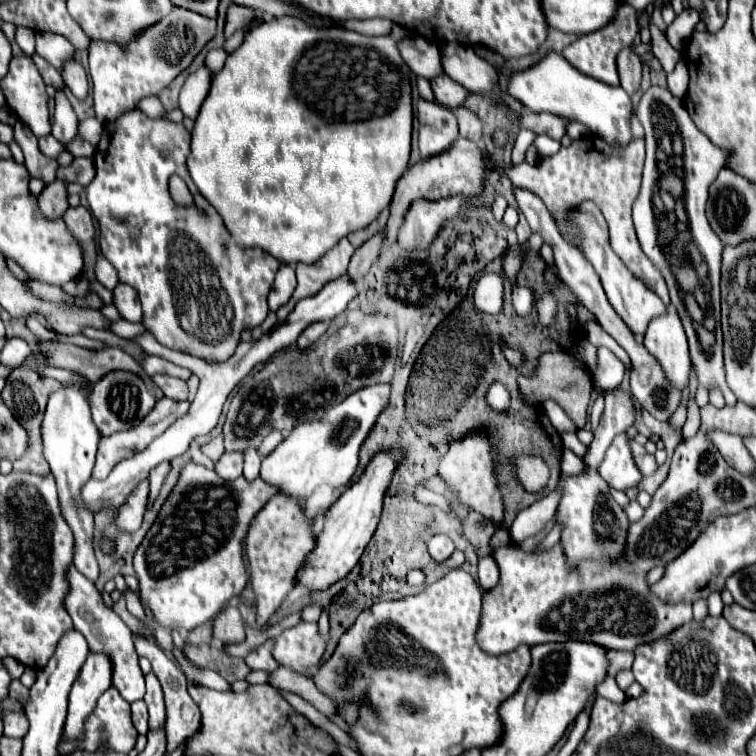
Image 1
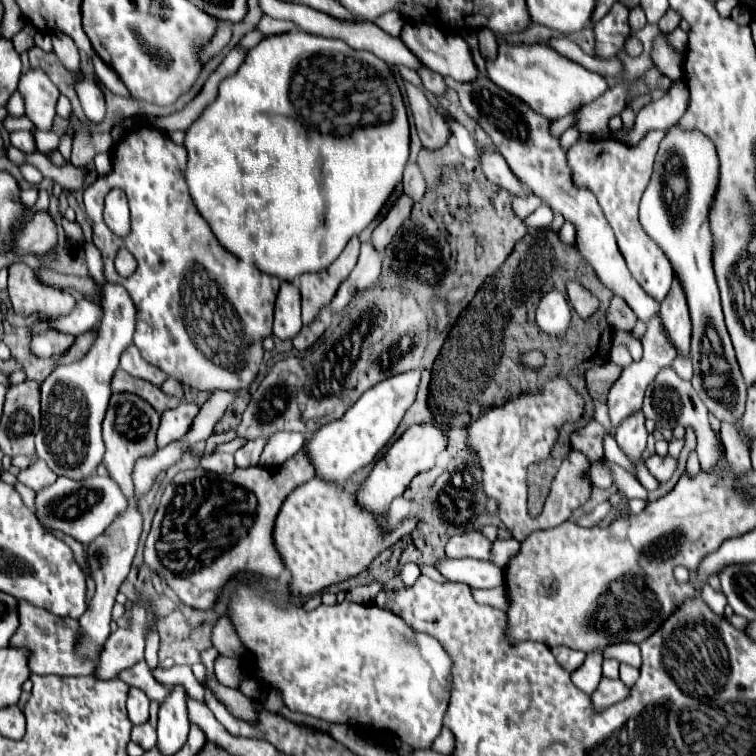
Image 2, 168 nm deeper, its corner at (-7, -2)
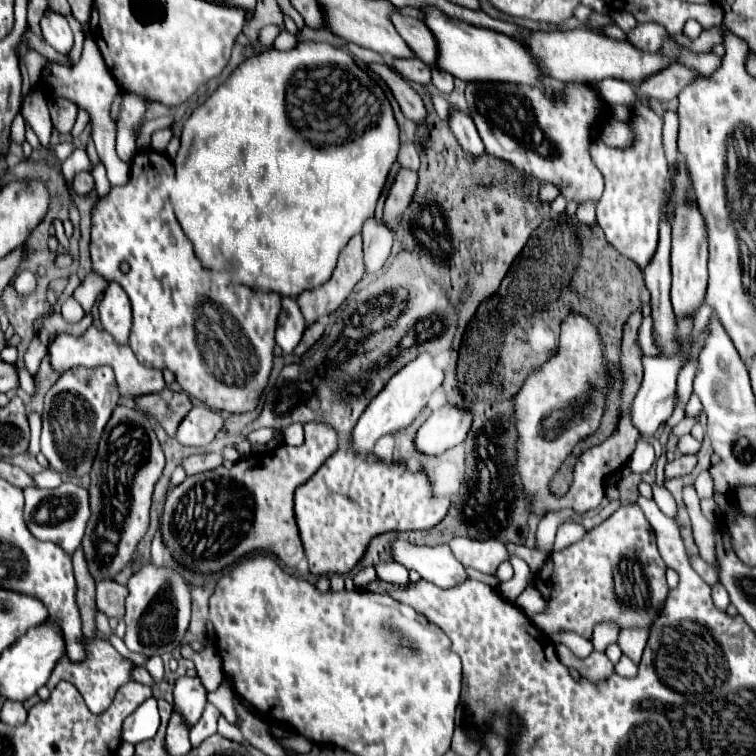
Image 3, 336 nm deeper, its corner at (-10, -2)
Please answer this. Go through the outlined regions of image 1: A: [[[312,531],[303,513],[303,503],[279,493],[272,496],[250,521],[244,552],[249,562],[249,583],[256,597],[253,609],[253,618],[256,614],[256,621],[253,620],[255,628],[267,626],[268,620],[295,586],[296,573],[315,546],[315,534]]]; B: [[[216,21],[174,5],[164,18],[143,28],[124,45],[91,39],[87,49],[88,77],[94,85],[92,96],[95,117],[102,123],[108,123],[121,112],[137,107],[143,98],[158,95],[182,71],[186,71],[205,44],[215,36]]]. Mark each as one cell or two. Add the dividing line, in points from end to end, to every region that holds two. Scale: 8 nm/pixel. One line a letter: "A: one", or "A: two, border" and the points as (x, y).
A: one
B: one

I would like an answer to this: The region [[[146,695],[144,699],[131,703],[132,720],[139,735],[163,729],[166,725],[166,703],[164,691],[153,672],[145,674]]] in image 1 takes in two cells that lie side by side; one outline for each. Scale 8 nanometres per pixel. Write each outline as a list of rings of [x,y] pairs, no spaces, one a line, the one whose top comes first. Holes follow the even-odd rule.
[[[153,672],[145,674],[146,695],[144,695],[144,702],[147,704],[149,712],[148,726],[149,731],[156,731],[163,729],[166,725],[166,703],[164,691]]]
[[[138,700],[137,702],[131,703],[132,720],[136,731],[139,735],[147,735],[149,732],[148,719],[149,712],[147,710],[147,704],[144,700]]]

